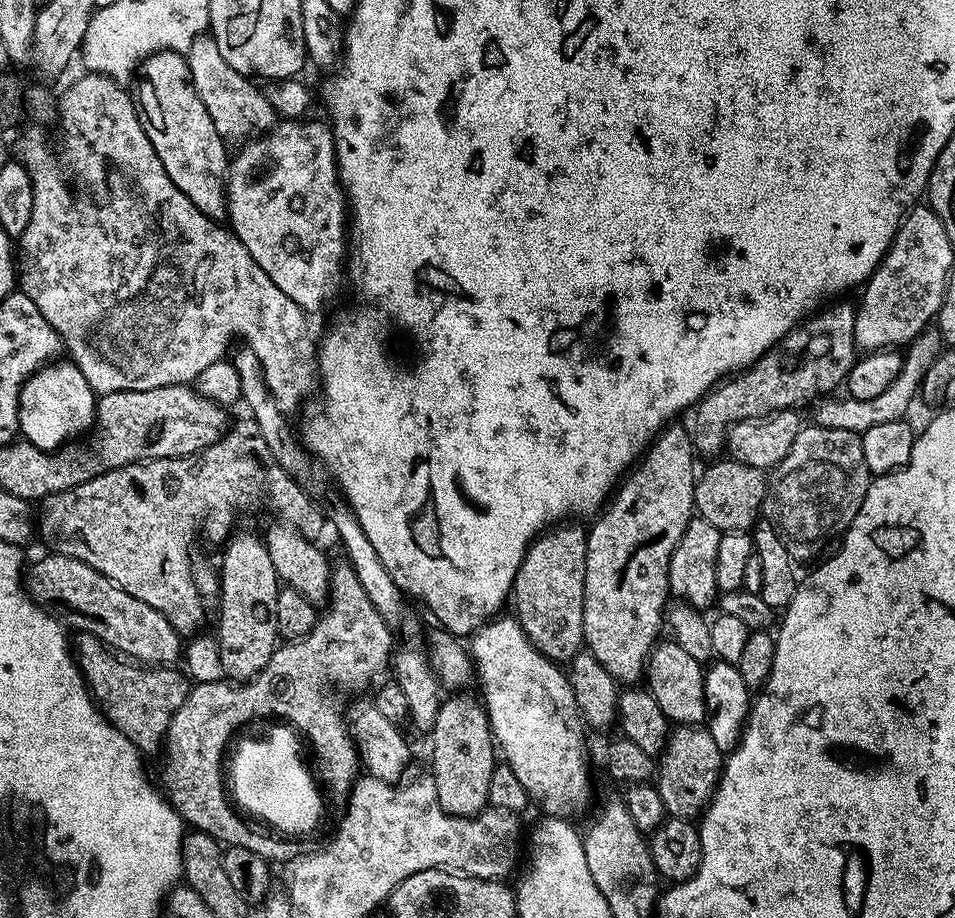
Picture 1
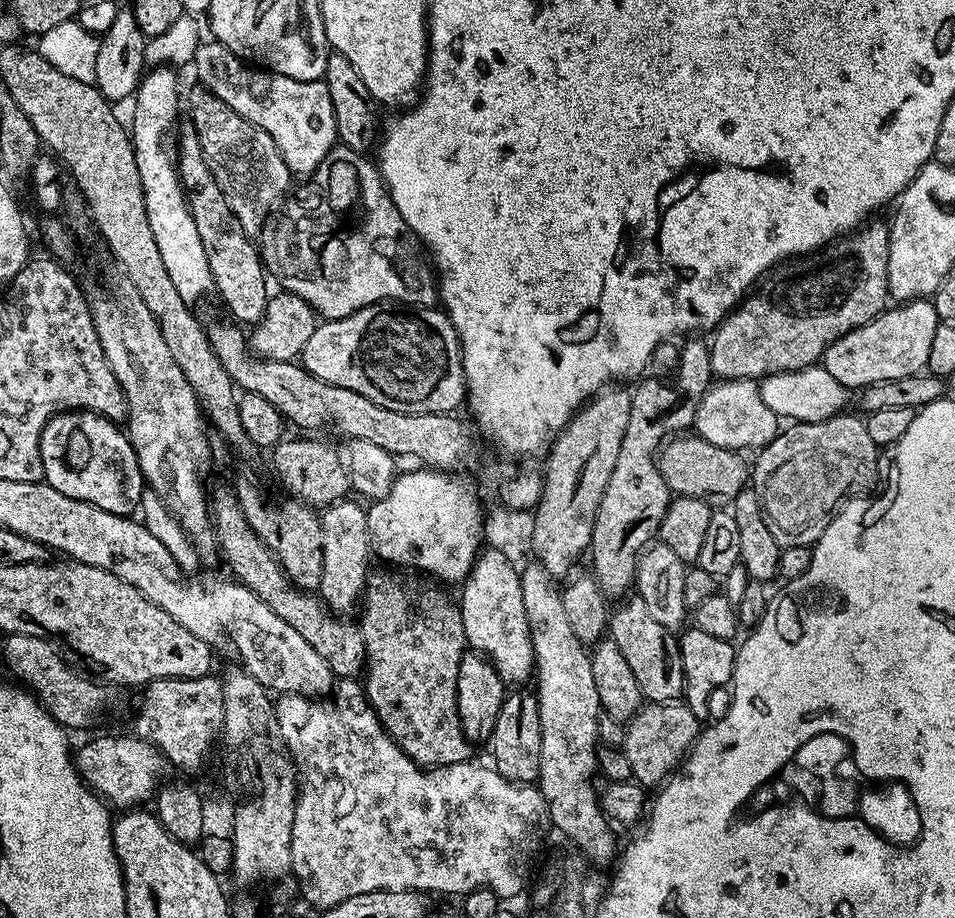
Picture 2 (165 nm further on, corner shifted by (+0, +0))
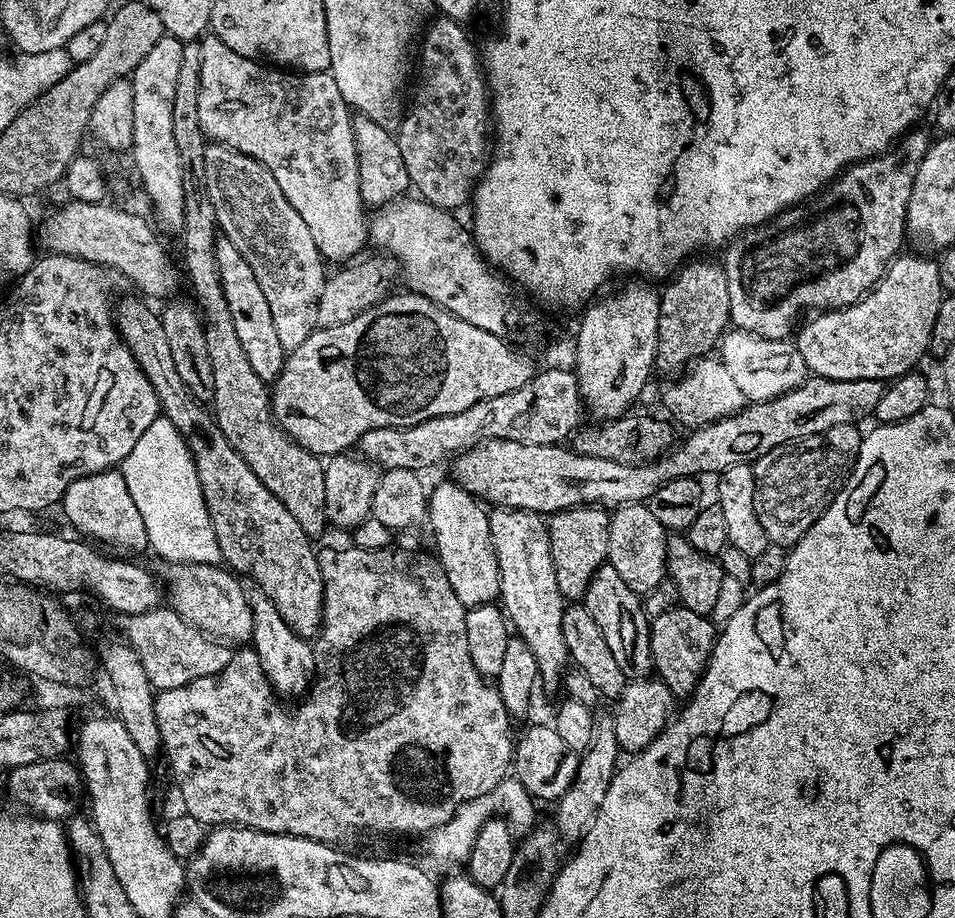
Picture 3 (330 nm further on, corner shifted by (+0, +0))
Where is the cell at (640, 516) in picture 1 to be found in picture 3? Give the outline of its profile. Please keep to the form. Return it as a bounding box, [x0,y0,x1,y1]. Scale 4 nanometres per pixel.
[656,258,730,374]

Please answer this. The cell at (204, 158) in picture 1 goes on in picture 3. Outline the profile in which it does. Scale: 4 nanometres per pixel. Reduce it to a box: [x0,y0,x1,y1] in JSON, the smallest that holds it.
[216,234,286,382]

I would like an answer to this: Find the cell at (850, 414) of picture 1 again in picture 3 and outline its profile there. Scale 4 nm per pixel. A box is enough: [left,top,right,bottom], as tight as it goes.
[718,328,810,402]

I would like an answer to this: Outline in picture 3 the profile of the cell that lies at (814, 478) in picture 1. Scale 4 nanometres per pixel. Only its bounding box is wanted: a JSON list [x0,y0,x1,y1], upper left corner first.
[752,424,862,544]

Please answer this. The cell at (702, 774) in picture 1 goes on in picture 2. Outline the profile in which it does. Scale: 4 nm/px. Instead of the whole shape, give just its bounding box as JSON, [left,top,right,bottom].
[622,702,702,790]

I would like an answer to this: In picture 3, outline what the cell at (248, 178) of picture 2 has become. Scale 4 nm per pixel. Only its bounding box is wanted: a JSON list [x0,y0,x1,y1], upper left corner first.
[203,142,326,350]

